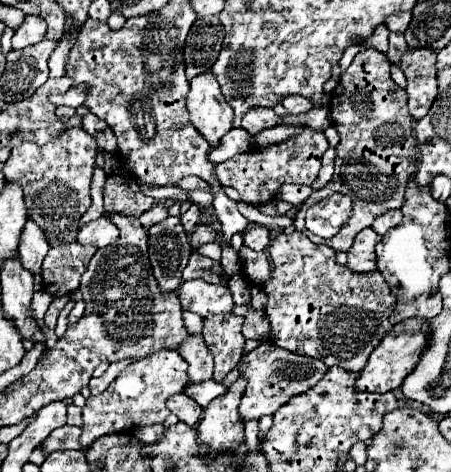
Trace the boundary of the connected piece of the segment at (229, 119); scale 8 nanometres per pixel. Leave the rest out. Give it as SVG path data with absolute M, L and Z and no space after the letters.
M211 72L199 74L191 80L187 110L191 124L211 148L217 148L223 134L233 128L233 108L221 98L221 90Z

